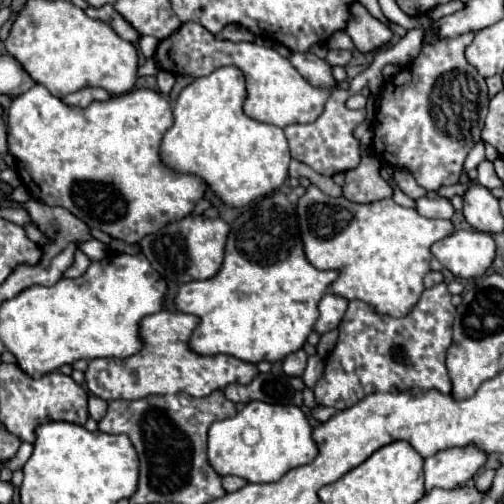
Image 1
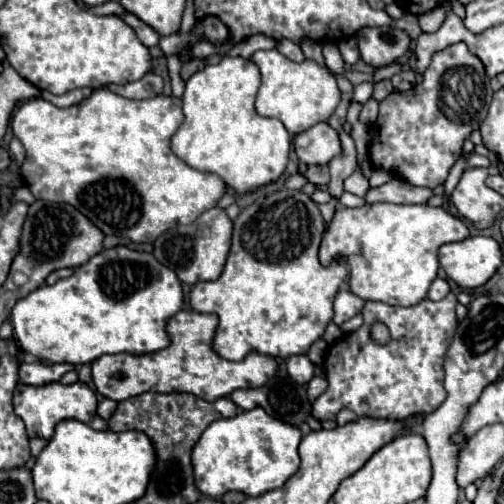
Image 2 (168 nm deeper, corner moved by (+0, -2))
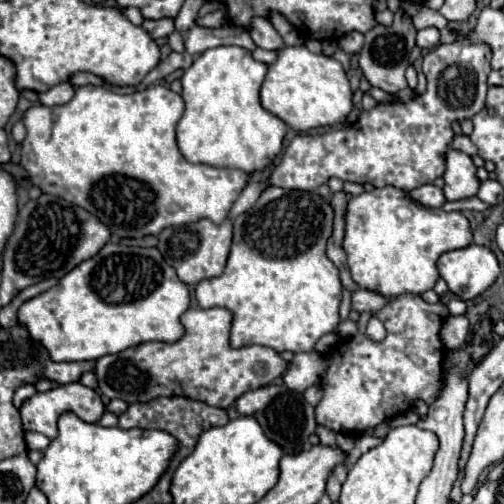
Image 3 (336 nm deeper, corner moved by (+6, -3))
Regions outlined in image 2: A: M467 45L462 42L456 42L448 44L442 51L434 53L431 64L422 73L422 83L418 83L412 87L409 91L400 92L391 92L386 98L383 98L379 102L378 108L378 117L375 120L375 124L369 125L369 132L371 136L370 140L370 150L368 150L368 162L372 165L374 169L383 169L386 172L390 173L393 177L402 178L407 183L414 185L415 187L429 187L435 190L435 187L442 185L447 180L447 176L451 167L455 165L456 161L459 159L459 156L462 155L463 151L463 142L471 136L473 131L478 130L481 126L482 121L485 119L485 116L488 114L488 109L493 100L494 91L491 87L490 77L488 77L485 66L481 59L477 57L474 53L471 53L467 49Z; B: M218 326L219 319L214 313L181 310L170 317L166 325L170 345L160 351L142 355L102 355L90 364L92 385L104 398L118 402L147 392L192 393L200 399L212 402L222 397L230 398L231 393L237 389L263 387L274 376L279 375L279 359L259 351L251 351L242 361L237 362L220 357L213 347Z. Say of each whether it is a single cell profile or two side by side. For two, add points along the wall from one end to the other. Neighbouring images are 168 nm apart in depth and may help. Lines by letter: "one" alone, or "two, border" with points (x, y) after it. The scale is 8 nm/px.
A: one
B: one

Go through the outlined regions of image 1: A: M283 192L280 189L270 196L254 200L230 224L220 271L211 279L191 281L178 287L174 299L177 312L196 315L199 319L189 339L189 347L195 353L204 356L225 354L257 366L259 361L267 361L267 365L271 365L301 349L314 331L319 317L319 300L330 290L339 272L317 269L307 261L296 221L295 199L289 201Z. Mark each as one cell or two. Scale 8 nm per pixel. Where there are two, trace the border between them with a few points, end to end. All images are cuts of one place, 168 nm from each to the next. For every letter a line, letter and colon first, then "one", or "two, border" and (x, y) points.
A: one

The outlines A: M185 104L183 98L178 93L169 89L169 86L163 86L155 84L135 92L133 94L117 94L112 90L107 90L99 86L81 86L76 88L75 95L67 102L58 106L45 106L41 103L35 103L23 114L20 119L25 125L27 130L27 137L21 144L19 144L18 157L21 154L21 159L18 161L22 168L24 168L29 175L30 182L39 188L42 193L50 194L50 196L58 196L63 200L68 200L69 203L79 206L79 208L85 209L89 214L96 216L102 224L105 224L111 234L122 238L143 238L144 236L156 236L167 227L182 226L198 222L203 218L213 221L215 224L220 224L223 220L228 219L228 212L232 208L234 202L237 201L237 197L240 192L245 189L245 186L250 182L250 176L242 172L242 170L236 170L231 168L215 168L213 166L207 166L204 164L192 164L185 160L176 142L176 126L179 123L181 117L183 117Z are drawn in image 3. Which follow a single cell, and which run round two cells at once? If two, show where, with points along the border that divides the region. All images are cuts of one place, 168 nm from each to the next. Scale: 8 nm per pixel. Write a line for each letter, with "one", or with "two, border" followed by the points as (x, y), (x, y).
A: one

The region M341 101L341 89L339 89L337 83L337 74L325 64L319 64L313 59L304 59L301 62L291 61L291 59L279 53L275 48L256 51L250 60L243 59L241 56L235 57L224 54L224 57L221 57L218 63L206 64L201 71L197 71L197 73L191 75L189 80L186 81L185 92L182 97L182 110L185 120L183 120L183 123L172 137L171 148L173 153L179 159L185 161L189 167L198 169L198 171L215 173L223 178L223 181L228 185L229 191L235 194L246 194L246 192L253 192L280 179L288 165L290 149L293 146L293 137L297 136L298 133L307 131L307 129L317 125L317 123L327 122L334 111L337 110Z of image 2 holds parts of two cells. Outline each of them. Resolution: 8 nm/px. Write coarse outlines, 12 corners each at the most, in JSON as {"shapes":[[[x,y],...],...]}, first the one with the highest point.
{"shapes":[[[277,49],[261,72],[255,107],[292,137],[327,122],[342,101],[337,74]],[[224,54],[186,81],[173,153],[246,194],[293,137],[255,100],[259,67]]]}

